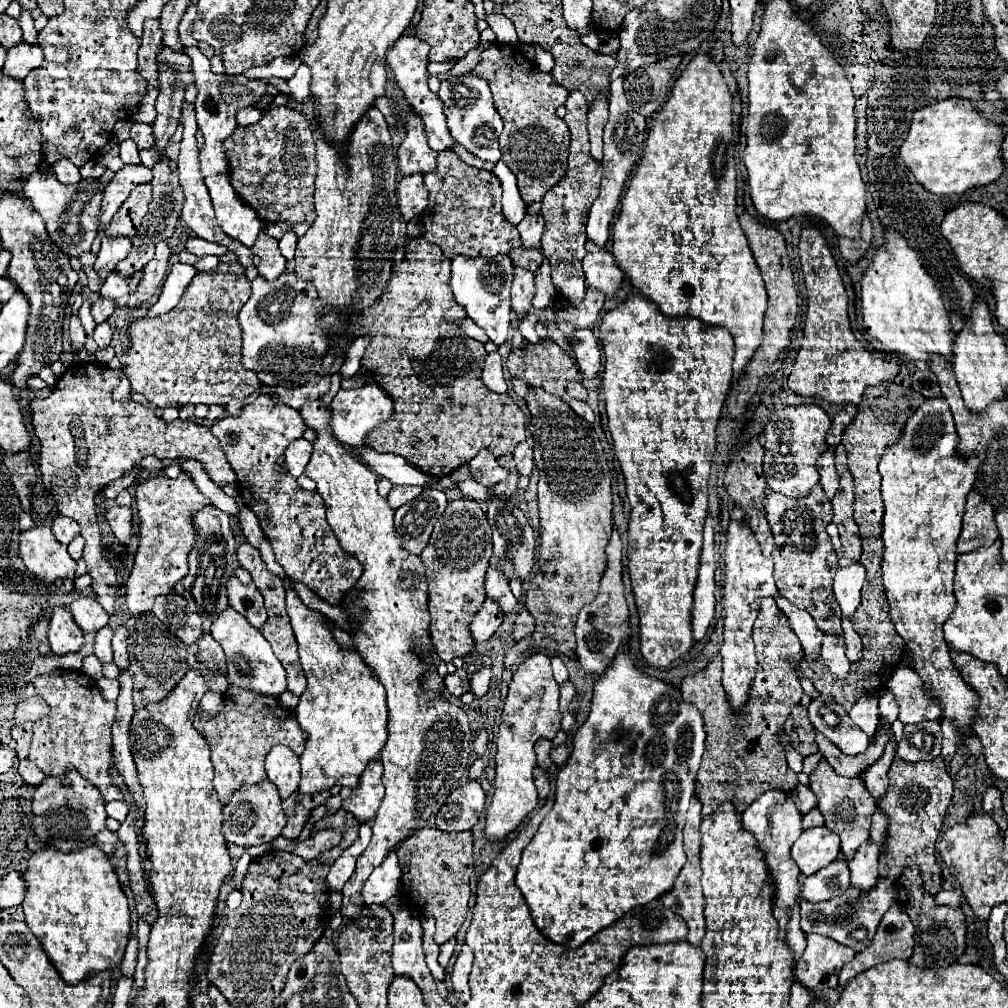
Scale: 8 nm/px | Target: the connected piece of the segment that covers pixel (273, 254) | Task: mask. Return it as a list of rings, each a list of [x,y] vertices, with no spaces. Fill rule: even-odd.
[[[261,232],[251,250],[253,250],[253,256],[255,256],[255,268],[267,280],[277,280],[285,272],[287,260],[281,256],[275,238]]]

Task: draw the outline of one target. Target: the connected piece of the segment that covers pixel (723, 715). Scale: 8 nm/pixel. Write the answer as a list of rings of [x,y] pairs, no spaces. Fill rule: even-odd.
[[[773,598],[761,602],[752,638],[755,644],[759,666],[753,680],[749,702],[739,710],[729,710],[723,686],[721,686],[721,658],[715,656],[709,666],[681,682],[681,696],[685,702],[693,704],[705,722],[705,754],[697,774],[697,798],[703,804],[701,816],[711,816],[719,804],[731,802],[739,814],[743,814],[753,800],[769,790],[793,792],[799,784],[797,774],[787,766],[785,744],[779,740],[783,724],[791,714],[793,706],[799,704],[803,696],[801,682],[793,666],[799,666],[803,658],[801,644],[793,634],[789,620],[777,608]]]

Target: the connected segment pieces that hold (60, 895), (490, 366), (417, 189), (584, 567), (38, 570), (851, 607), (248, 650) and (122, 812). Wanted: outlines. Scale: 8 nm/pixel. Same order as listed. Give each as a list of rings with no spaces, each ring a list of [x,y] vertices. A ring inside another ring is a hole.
[[[97,846],[73,850],[73,852],[59,852],[55,848],[41,848],[29,858],[29,868],[23,874],[27,882],[27,892],[23,900],[25,924],[41,942],[43,950],[47,952],[49,960],[57,968],[59,976],[67,984],[79,984],[81,980],[103,972],[113,970],[123,962],[125,946],[129,942],[131,930],[131,910],[125,892],[117,880],[117,874]]]
[[[499,352],[487,354],[481,380],[493,392],[505,392],[507,390],[507,382],[505,382],[505,376],[503,376],[503,360],[501,360]]]
[[[413,174],[401,178],[401,182],[397,184],[397,198],[405,222],[419,216],[427,208],[427,188],[423,184],[423,176]]]
[[[531,388],[529,396],[525,398],[531,412],[529,432],[535,440],[535,464],[539,468],[539,518],[541,518],[541,552],[537,560],[537,570],[531,580],[531,586],[525,594],[525,606],[529,614],[535,618],[537,626],[535,632],[521,642],[517,642],[507,654],[505,654],[505,668],[511,668],[517,662],[517,656],[523,652],[537,648],[547,650],[559,656],[567,656],[571,660],[577,660],[575,652],[575,620],[577,612],[595,600],[599,594],[599,582],[601,574],[605,572],[607,558],[605,558],[605,546],[609,544],[609,534],[613,532],[613,500],[611,500],[611,474],[607,468],[605,452],[601,446],[599,436],[595,430],[583,420],[573,414],[573,410],[567,406],[565,400],[547,394],[541,388]]]
[[[35,526],[35,528],[21,532],[19,556],[23,558],[29,572],[33,572],[35,576],[41,576],[49,582],[55,582],[57,578],[75,578],[75,560],[69,556],[67,546],[63,546],[61,542],[55,540],[49,526]]]
[[[851,564],[847,568],[839,568],[833,582],[833,594],[839,602],[839,608],[843,616],[851,618],[851,614],[857,610],[861,602],[861,586],[865,580],[865,566],[863,564]]]
[[[227,606],[219,618],[211,626],[211,636],[221,644],[227,656],[227,678],[233,686],[241,686],[243,690],[253,690],[257,694],[269,694],[279,696],[285,692],[285,670],[277,656],[273,654],[269,642],[263,638],[263,634],[245,620],[243,614],[237,614],[231,606]]]
[[[123,800],[107,802],[107,804],[105,804],[105,812],[107,812],[111,818],[115,818],[115,820],[123,822],[123,820],[125,820],[125,816],[127,816],[127,804],[125,804]]]

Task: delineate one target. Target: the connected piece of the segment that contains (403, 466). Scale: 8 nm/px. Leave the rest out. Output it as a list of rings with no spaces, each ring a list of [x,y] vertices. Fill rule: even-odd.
[[[357,448],[355,450],[361,460],[381,478],[391,480],[393,484],[417,484],[417,486],[425,486],[429,482],[429,474],[423,474],[421,470],[417,470],[415,466],[411,466],[405,458],[397,456],[397,454],[381,454],[375,452],[373,448]]]

